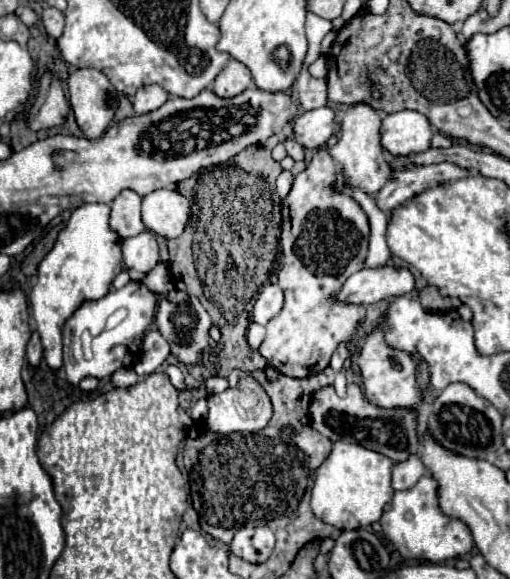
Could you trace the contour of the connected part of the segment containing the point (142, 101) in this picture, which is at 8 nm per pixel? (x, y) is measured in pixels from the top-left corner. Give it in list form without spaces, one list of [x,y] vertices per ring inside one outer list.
[[[148,85],[138,89],[132,105],[136,113],[150,113],[156,111],[158,107],[162,107],[162,103],[166,103],[168,93],[160,87],[160,85]]]

